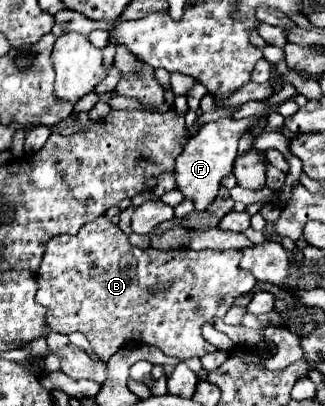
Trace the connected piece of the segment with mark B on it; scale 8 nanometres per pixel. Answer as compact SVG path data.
M98 217L96 221L84 225L78 235L60 235L48 243L44 261L38 271L38 293L36 301L46 307L46 323L62 333L84 333L102 361L108 361L120 345L126 341L142 341L146 345L154 345L162 349L166 355L178 359L190 357L204 357L206 353L216 351L200 331L200 325L214 317L224 317L230 309L232 301L238 295L252 291L256 279L252 273L240 269L242 251L228 249L228 251L192 251L192 249L178 249L178 251L160 251L160 249L138 249L130 245L128 235L120 231L108 217Z

